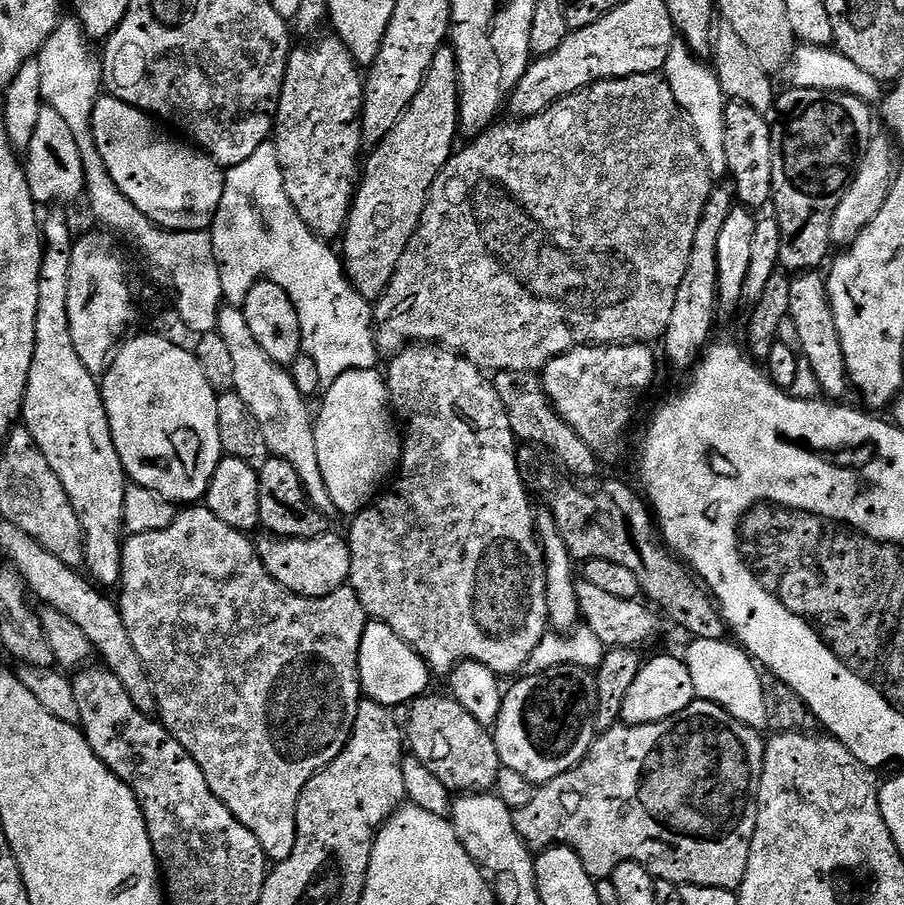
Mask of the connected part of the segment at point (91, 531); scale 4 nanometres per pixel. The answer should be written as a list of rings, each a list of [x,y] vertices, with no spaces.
[[[52,216],[42,224],[42,243],[44,249],[44,261],[42,262],[42,270],[40,271],[40,281],[38,282],[38,322],[36,323],[36,345],[34,346],[34,362],[30,366],[30,382],[26,386],[26,398],[24,399],[24,410],[22,413],[22,424],[30,430],[30,434],[34,438],[34,442],[38,446],[38,450],[42,450],[42,454],[46,458],[46,462],[50,462],[50,470],[54,470],[54,474],[58,474],[58,482],[62,482],[62,486],[66,490],[66,494],[70,498],[70,502],[74,506],[74,514],[78,514],[78,522],[84,531],[84,558],[86,568],[92,571],[91,579],[97,585],[112,584],[112,586],[120,583],[120,556],[122,553],[122,533],[124,532],[124,507],[126,506],[126,494],[130,487],[130,481],[124,474],[124,467],[118,458],[118,450],[114,446],[114,438],[110,434],[110,422],[106,418],[106,406],[104,400],[100,397],[100,385],[97,377],[90,374],[90,370],[86,370],[86,366],[82,366],[82,358],[78,358],[78,350],[74,350],[74,338],[70,338],[70,314],[68,313],[68,303],[70,302],[70,262],[72,261],[72,245],[74,243],[74,235],[68,229],[68,224],[60,216]]]

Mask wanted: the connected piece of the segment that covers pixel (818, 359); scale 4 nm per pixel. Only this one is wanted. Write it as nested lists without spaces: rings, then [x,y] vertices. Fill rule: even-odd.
[[[800,274],[791,281],[788,319],[794,322],[794,330],[798,334],[799,355],[803,363],[814,372],[821,393],[829,401],[843,401],[840,399],[848,392],[850,366],[842,354],[840,335],[828,298],[828,285],[823,275]]]

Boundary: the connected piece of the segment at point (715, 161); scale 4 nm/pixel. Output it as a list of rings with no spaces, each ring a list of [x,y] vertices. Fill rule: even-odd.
[[[677,42],[670,46],[670,54],[662,69],[670,90],[678,102],[681,112],[688,117],[689,124],[696,132],[698,142],[706,154],[706,162],[714,174],[727,173],[726,166],[726,130],[724,129],[724,109],[726,97],[720,89],[719,78],[697,57],[693,56],[688,45]]]

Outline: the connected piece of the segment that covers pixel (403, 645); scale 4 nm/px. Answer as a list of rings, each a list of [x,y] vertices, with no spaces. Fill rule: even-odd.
[[[372,620],[364,627],[362,634],[362,646],[358,654],[358,670],[360,671],[360,691],[369,700],[381,704],[384,708],[399,710],[400,707],[411,705],[413,700],[419,700],[421,696],[429,691],[428,679],[430,673],[428,664],[418,655],[417,652],[407,644],[390,626],[386,626],[380,620]]]

